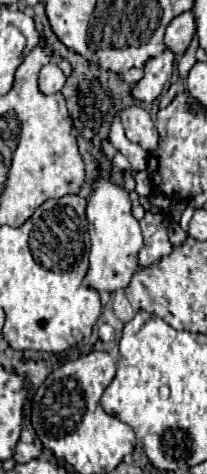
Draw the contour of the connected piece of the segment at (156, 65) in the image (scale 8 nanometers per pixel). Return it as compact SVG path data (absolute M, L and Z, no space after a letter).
M167 50L161 56L151 58L145 64L145 76L137 82L137 88L133 92L135 98L145 100L145 102L153 102L163 92L163 86L173 72L173 62L167 64L165 54L167 54Z

